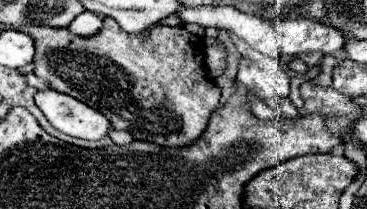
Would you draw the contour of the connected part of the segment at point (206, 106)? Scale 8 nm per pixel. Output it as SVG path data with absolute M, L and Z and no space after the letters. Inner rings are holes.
M104 18L98 36L70 36L68 28L50 28L44 24L26 24L16 28L34 36L34 74L44 78L50 90L68 94L102 112L116 130L126 130L134 140L154 142L162 148L186 148L206 130L210 116L220 108L220 88L208 80L204 68L204 42L184 26L156 26L150 38L128 34L114 20Z

